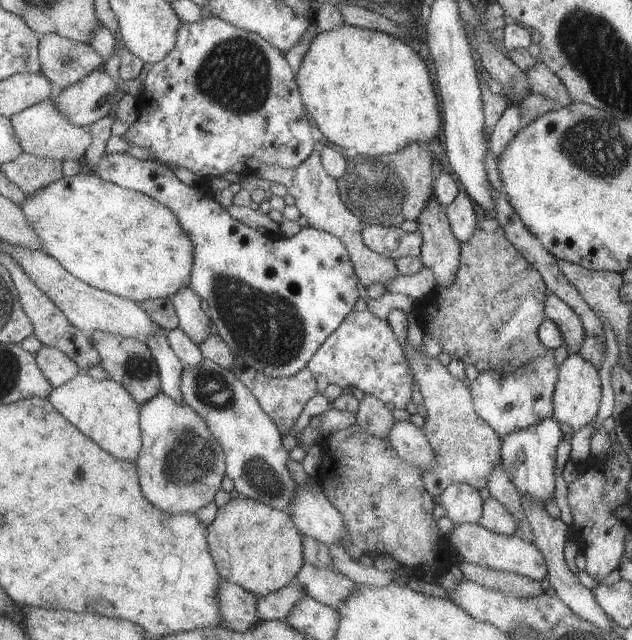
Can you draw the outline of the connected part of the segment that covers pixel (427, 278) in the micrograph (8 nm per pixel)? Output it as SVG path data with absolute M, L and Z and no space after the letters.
M423 266L412 276L399 274L384 289L388 292L399 292L404 294L404 296L410 296L414 302L419 302L433 292L436 287L436 276L432 274L432 270L428 270L428 268Z

